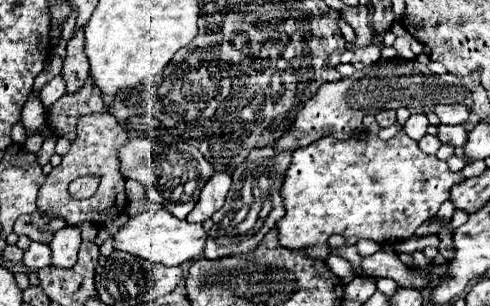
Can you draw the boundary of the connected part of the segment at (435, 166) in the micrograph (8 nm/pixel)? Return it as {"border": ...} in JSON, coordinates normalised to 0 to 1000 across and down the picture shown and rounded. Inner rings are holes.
{"border":[[[745,425],[733,431],[733,451],[716,444],[708,458],[663,444],[655,458],[643,458],[643,471],[606,484],[598,497],[598,529],[573,614],[586,693],[565,732],[569,791],[582,810],[627,824],[627,837],[665,853],[673,824],[659,824],[659,804],[676,765],[696,765],[704,778],[749,778],[773,797],[802,797],[839,778],[851,739],[892,699],[896,673],[916,647],[920,608],[941,588],[945,575],[937,562],[920,562],[908,529],[859,497],[851,464],[839,458],[822,425],[798,458],[778,458],[769,438],[753,438]]]}

